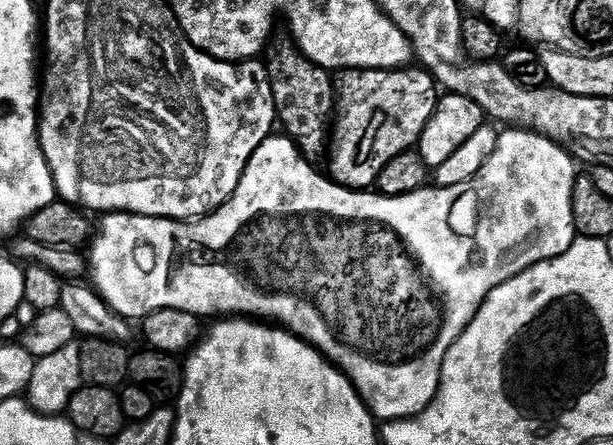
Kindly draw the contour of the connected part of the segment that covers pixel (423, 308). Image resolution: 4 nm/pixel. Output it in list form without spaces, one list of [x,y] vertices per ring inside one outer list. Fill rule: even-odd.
[[[514,126],[499,135],[492,158],[488,158],[488,162],[484,162],[484,166],[468,182],[447,188],[427,186],[403,196],[384,196],[374,190],[346,188],[329,175],[321,176],[314,169],[317,167],[302,155],[289,136],[272,134],[260,142],[256,154],[252,154],[240,178],[240,186],[236,186],[232,198],[228,198],[228,202],[208,216],[187,222],[168,220],[165,216],[135,216],[133,212],[103,215],[102,225],[99,228],[97,225],[89,245],[88,276],[94,279],[92,287],[102,297],[102,301],[123,320],[131,322],[141,322],[148,314],[165,308],[188,310],[188,314],[199,318],[265,318],[317,348],[334,367],[339,368],[354,383],[354,389],[374,415],[375,421],[408,420],[411,416],[420,415],[436,398],[438,387],[442,384],[442,367],[448,350],[470,325],[472,318],[476,318],[488,294],[524,270],[556,258],[574,245],[576,233],[572,218],[572,185],[576,171],[573,158],[560,145],[541,132]]]

